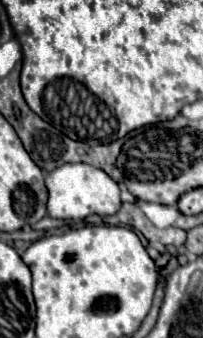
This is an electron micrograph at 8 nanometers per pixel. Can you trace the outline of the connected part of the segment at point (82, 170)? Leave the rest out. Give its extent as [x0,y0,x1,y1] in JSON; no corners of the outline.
[46,164,122,220]

